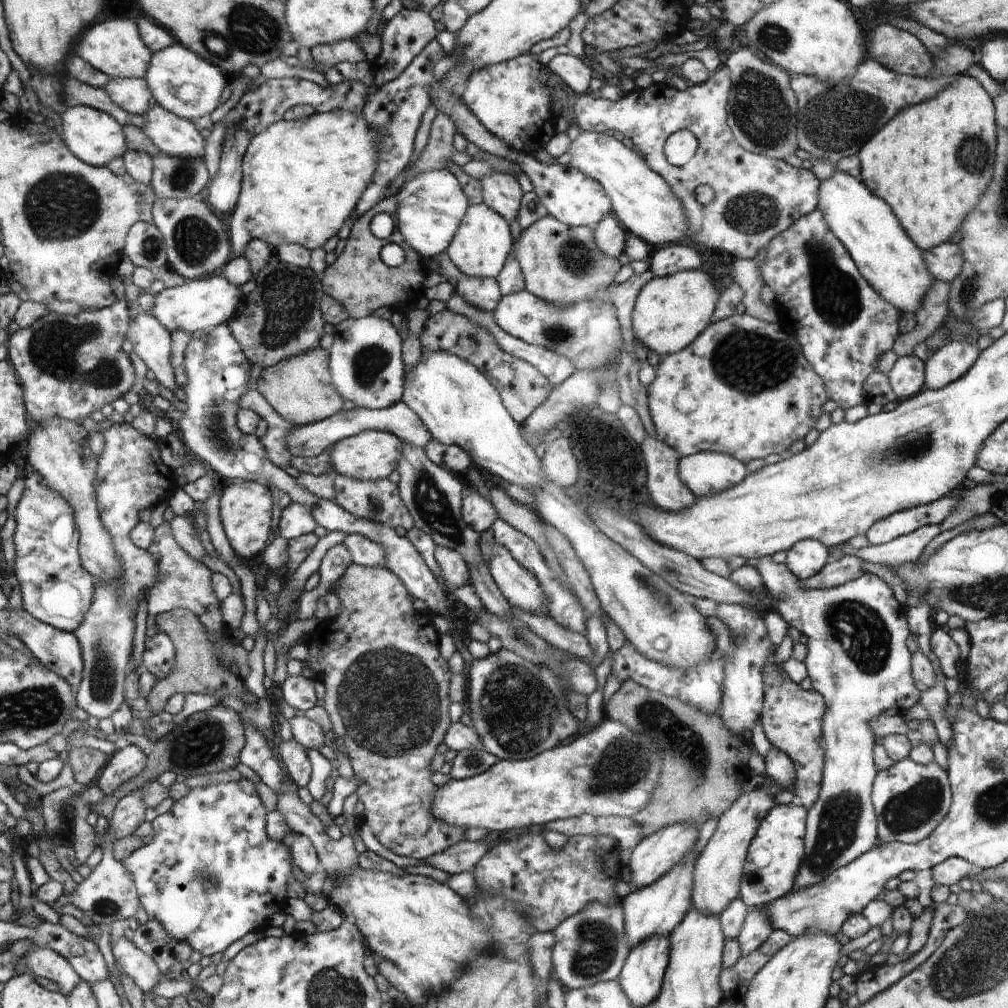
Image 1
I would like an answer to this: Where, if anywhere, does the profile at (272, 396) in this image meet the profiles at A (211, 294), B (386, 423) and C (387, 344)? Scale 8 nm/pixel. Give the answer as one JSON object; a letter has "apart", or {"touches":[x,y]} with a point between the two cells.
{"A":"apart","B":{"touches":[319,420]},"C":{"touches":[332,378]}}

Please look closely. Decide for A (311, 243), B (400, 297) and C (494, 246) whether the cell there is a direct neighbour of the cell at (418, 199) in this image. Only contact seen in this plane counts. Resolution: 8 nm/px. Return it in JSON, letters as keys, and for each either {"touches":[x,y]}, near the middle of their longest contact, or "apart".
{"A":"apart","B":{"touches":[406,241]},"C":{"touches":[458,228]}}

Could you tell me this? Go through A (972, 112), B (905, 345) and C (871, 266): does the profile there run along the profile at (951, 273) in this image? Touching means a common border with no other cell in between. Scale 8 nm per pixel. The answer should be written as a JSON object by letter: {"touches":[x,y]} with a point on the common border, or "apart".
{"A":{"touches":[935,246]},"B":{"touches":[943,280]},"C":{"touches":[928,267]}}

